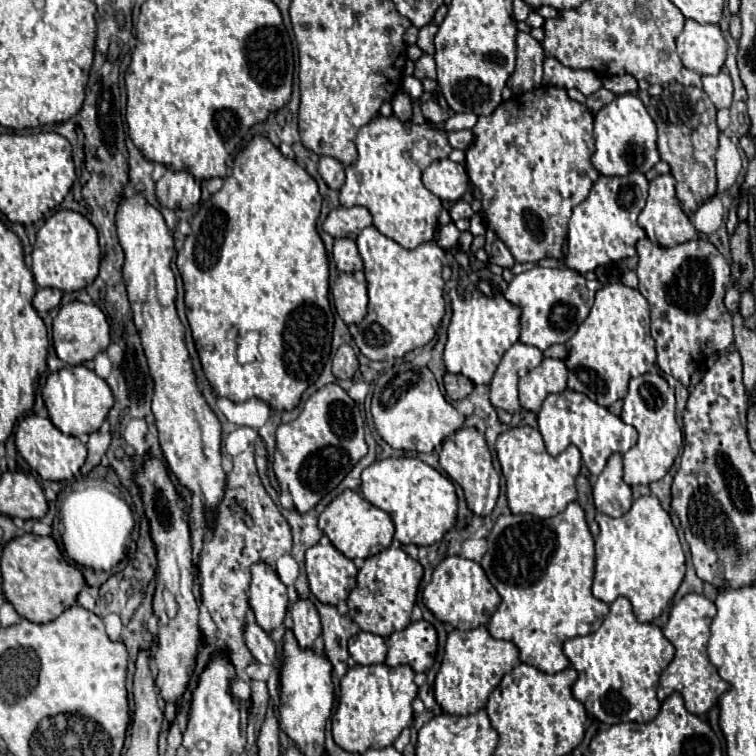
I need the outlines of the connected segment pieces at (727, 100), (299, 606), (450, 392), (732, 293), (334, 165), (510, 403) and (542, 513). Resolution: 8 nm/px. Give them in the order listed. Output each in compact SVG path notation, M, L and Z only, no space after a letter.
M727 72L717 76L703 76L703 90L717 108L729 108L733 100L733 82Z
M299 600L289 610L293 622L293 634L301 648L313 648L315 640L321 636L321 622L315 606L309 600Z
M445 374L445 392L451 400L463 400L469 396L469 392L473 392L473 382L467 380L465 376L459 374Z
M733 286L727 294L725 294L725 306L727 306L727 310L729 310L729 314L733 314L737 308L739 308L739 290L737 290L737 286Z
M323 156L319 160L319 174L321 174L321 178L325 180L325 184L331 190L339 190L341 184L345 182L345 168L343 168L343 164L337 162L335 158L329 158L329 156Z
M513 344L501 358L501 364L491 380L491 404L497 410L505 410L509 414L521 414L517 382L519 376L525 376L529 370L537 368L543 360L543 352L527 346L527 344Z
M531 426L509 428L499 434L495 442L501 474L507 486L507 500L513 514L533 514L539 518L553 518L565 510L569 502L577 500L575 478L581 470L581 454L575 446L569 446L559 456L551 456L545 450L541 432Z

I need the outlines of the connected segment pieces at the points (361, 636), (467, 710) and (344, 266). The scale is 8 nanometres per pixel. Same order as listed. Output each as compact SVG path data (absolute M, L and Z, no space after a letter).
M359 632L349 640L349 654L357 664L383 664L387 656L387 644L381 636Z
M485 626L475 630L453 630L445 644L441 668L435 678L435 700L443 712L453 716L469 716L487 704L489 694L497 688L501 678L519 664L519 650L513 642L495 640Z
M349 238L335 240L333 260L335 260L339 272L357 272L357 270L363 270L363 260L361 260L361 256L357 252L355 240L349 240Z

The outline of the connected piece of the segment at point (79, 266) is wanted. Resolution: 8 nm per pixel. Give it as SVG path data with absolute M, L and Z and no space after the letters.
M59 210L37 232L31 256L33 256L31 272L39 288L57 288L61 292L75 292L87 288L99 272L101 254L97 230L85 216L73 210Z

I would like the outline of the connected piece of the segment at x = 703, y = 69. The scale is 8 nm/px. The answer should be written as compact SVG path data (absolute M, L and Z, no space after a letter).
M687 20L677 38L677 54L685 68L697 74L717 74L725 64L725 38L717 24Z

